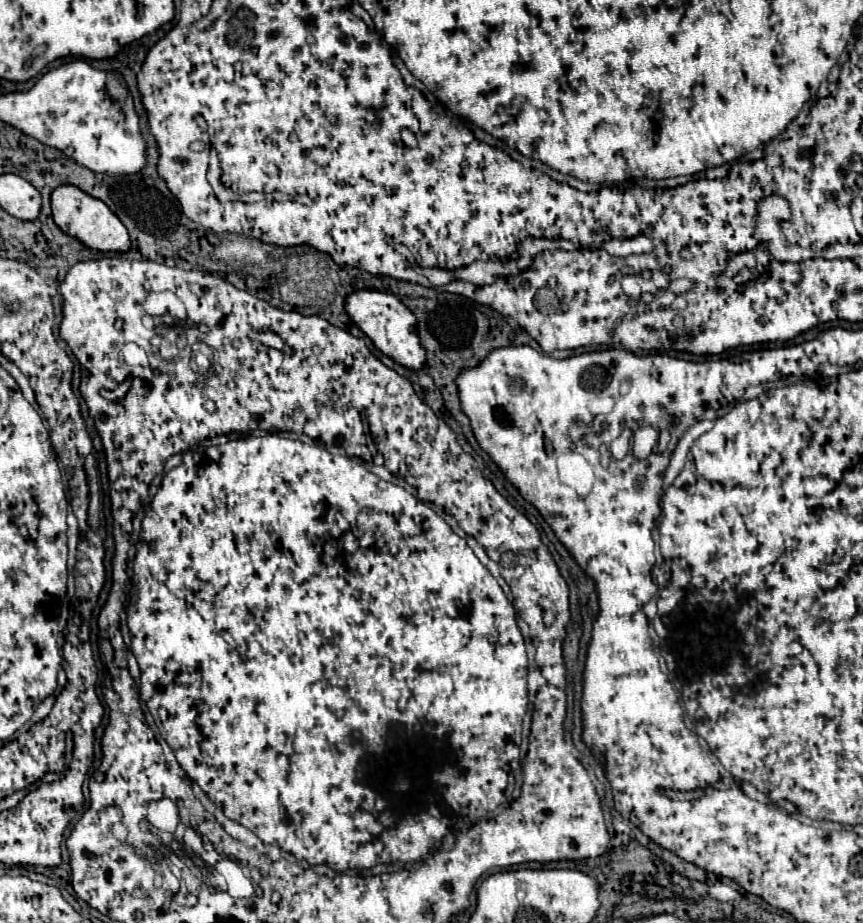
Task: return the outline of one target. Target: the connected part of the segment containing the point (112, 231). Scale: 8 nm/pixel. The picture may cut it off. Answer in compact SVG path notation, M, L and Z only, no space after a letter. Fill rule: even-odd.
M59 186L51 194L51 210L55 224L71 238L81 240L87 248L99 252L127 252L131 242L121 220L97 198L81 192L77 186Z

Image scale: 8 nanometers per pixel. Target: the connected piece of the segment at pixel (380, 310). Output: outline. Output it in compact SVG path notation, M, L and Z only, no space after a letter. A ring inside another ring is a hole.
M357 290L345 298L345 310L351 320L371 338L375 348L381 350L385 356L407 368L419 370L425 366L425 352L417 338L417 320L395 294L377 290Z

